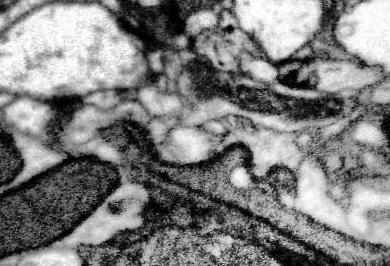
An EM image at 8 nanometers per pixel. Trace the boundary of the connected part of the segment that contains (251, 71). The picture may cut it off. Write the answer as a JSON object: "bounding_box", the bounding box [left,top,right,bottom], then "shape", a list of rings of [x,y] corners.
{"bounding_box":[241,53,277,83],"shape":[[[249,53],[241,55],[241,71],[247,73],[249,77],[253,77],[255,81],[263,81],[263,83],[277,83],[277,65],[273,65],[267,59],[257,59],[257,57],[249,57]]]}

